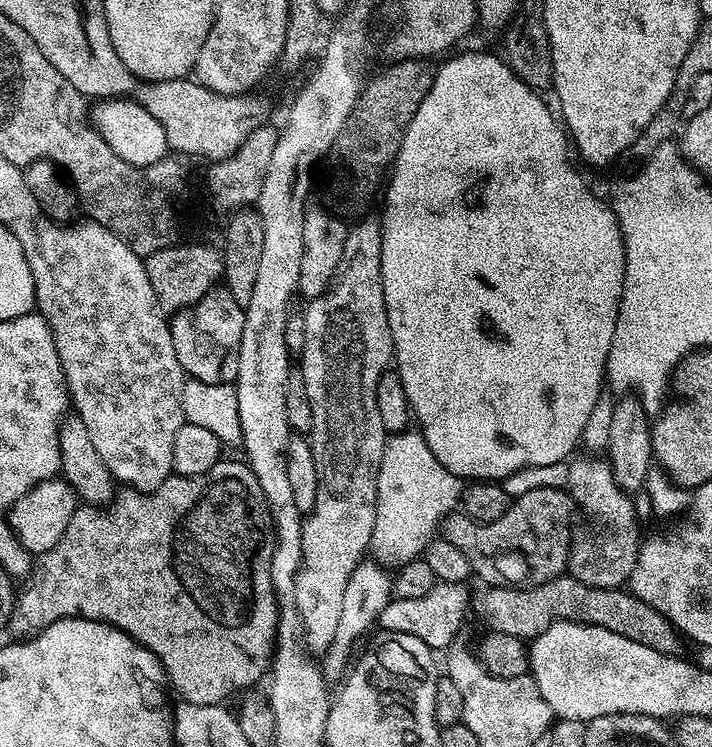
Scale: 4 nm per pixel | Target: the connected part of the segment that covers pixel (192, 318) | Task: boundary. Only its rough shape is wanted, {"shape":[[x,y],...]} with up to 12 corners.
{"shape":[[207,292],[171,317],[191,379],[232,384],[244,305]]}

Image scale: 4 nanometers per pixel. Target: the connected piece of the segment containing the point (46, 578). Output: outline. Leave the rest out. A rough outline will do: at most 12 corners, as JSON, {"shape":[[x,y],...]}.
{"shape":[[224,458],[77,507],[29,614],[122,630],[185,704],[269,675],[272,512]]}

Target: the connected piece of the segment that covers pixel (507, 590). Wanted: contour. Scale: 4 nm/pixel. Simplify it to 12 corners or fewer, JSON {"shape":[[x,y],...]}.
{"shape":[[569,574],[474,596],[493,632],[531,642],[558,621],[677,655],[681,633],[631,591]]}

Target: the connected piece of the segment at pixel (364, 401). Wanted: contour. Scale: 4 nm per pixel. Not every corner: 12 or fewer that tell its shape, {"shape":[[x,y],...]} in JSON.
{"shape":[[382,224],[303,309],[318,494],[295,606],[328,650],[369,551],[394,360]]}

